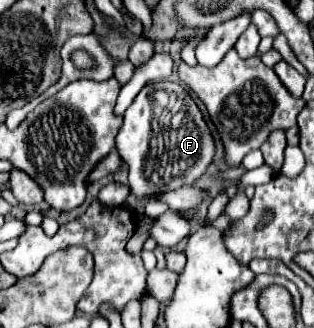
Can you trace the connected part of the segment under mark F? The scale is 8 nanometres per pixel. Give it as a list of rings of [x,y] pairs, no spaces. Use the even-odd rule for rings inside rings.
[[[162,81],[162,87],[158,87],[158,91],[154,91],[154,89],[152,89],[152,85],[146,85],[146,87],[144,87],[144,89],[136,95],[134,103],[132,103],[132,105],[126,109],[126,113],[124,113],[124,125],[122,125],[122,129],[118,131],[118,135],[116,135],[116,149],[118,149],[120,157],[122,157],[122,161],[128,165],[128,181],[130,181],[130,191],[132,191],[132,193],[136,193],[138,197],[146,197],[146,195],[154,195],[154,193],[162,193],[162,191],[178,189],[178,187],[184,187],[184,185],[194,185],[194,183],[196,183],[196,181],[198,181],[198,179],[206,173],[206,169],[208,169],[208,165],[210,165],[210,159],[212,159],[212,155],[214,155],[214,145],[212,145],[210,129],[208,129],[206,121],[202,119],[200,109],[196,107],[194,99],[186,93],[186,89],[184,89],[180,83],[174,83],[174,81]],[[152,103],[154,103],[154,131],[152,131]],[[148,153],[150,153],[150,167],[148,167],[148,163],[146,163]]]

